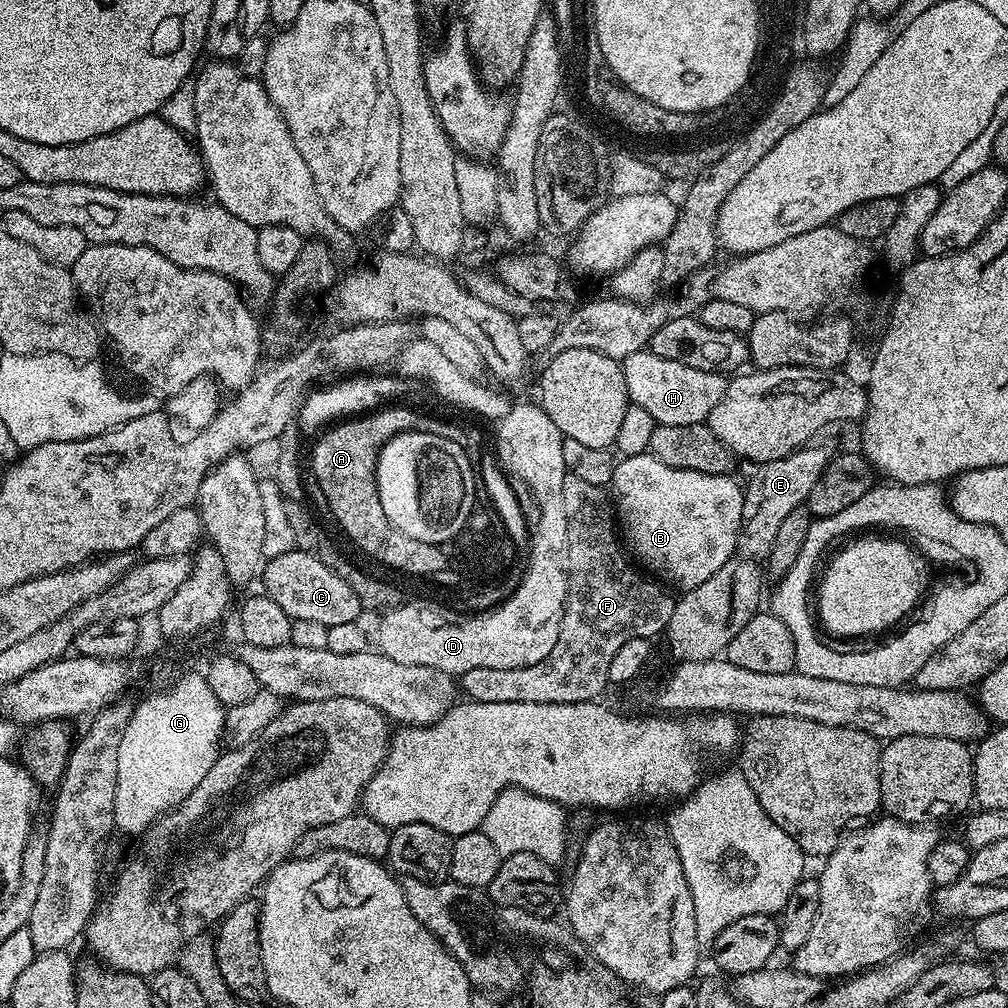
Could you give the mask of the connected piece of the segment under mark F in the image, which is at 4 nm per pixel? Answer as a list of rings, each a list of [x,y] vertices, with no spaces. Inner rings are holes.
[[[568,474],[562,486],[562,506],[566,506],[568,535],[568,597],[558,642],[554,642],[554,650],[534,666],[514,670],[466,670],[466,674],[458,678],[458,688],[463,695],[464,692],[468,695],[465,697],[471,703],[573,704],[596,700],[604,688],[609,687],[610,661],[618,646],[635,636],[659,637],[668,627],[676,606],[673,593],[643,571],[635,572],[628,565],[629,557],[618,535],[609,493],[603,487]]]

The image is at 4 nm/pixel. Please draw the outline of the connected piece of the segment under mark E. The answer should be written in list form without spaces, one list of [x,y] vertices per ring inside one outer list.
[[[816,442],[755,469],[756,473],[749,478],[748,484],[743,485],[742,522],[736,539],[736,552],[741,557],[757,562],[767,561],[774,546],[774,537],[778,534],[778,526],[782,526],[790,510],[801,507],[807,501],[810,490],[814,490],[814,482],[818,482],[824,473],[829,459],[830,452]]]

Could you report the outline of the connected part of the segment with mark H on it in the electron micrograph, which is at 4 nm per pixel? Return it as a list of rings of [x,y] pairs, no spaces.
[[[651,350],[630,354],[623,359],[622,367],[629,401],[647,410],[657,424],[690,426],[705,423],[724,393],[726,380],[721,373],[694,370],[694,366],[658,358]]]

